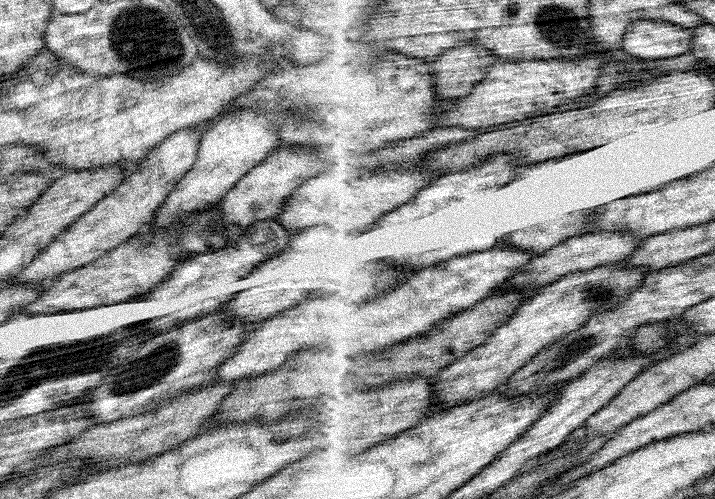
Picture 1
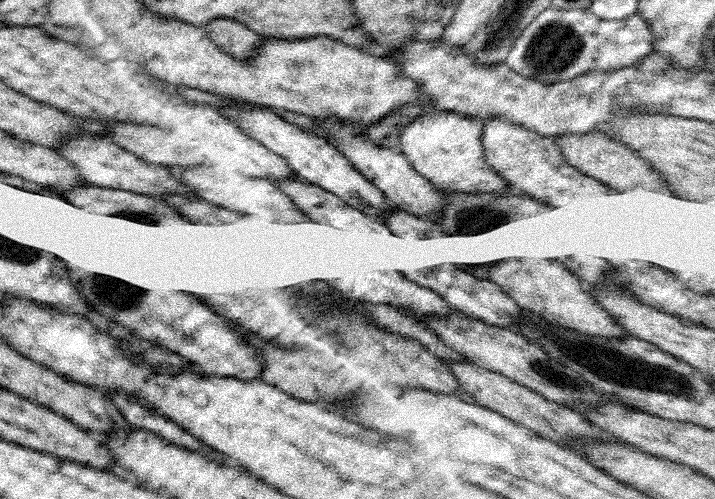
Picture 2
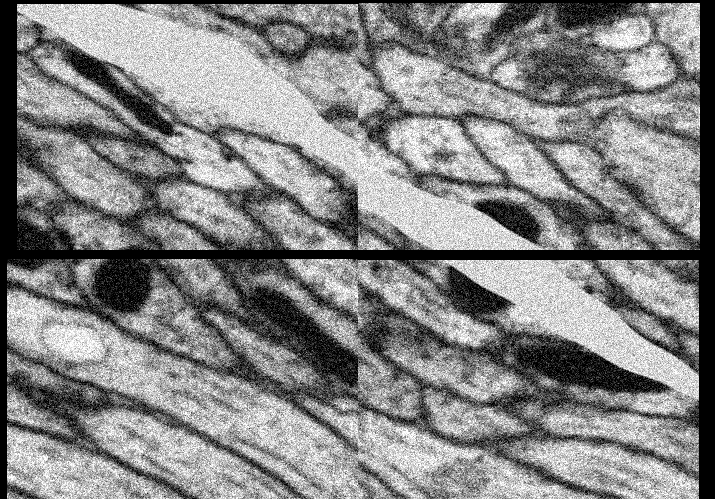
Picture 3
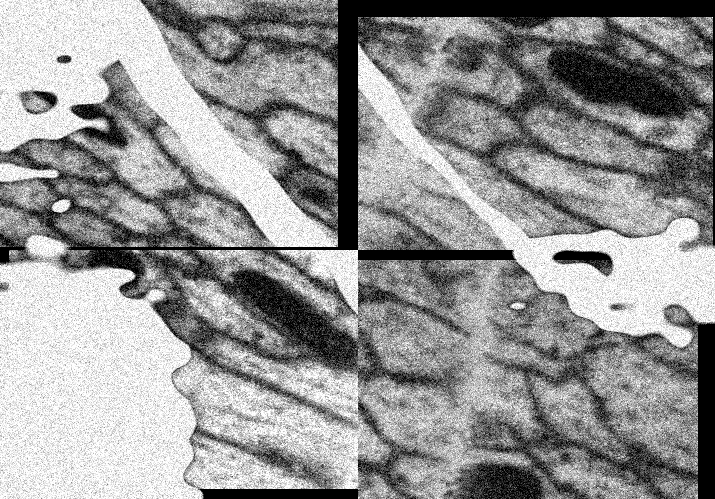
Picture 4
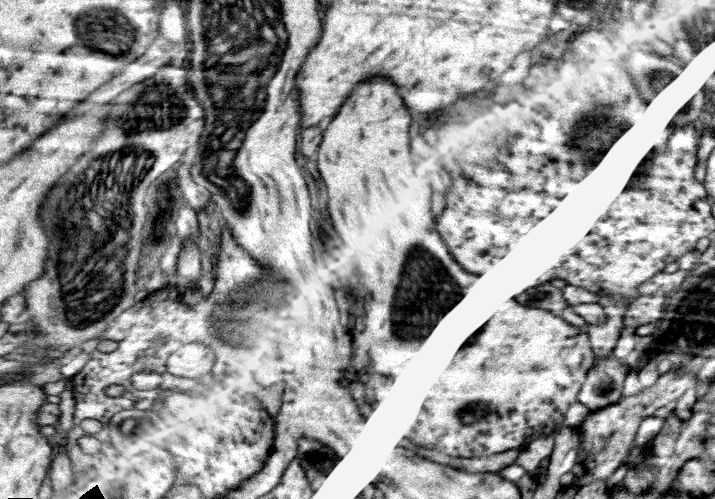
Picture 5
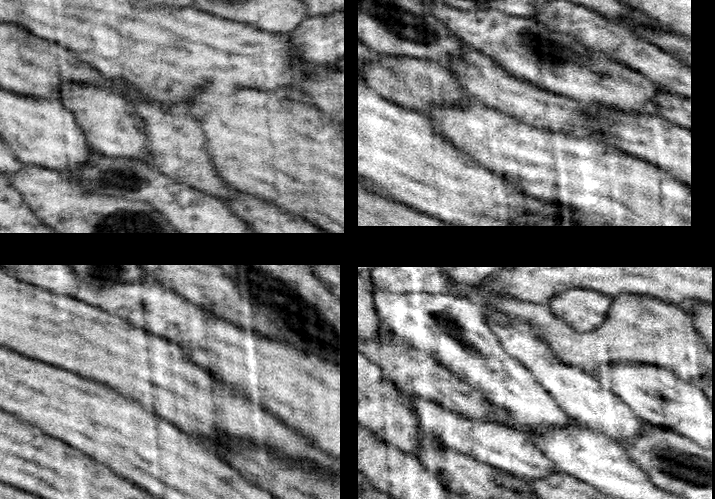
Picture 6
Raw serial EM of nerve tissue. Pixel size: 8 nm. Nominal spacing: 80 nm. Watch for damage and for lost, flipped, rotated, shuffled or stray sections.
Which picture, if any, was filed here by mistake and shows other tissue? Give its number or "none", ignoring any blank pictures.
5

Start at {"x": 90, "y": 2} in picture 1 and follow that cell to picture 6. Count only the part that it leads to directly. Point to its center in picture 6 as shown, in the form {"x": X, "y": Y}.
{"x": 278, "y": 11}

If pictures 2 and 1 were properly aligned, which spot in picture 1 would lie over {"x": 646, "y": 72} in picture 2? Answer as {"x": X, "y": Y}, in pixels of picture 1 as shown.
{"x": 43, "y": 71}

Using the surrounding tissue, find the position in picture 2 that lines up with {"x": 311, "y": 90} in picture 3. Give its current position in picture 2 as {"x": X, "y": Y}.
{"x": 262, "y": 76}

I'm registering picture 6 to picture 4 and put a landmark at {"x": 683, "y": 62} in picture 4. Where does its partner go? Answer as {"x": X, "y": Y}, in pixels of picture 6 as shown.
{"x": 643, "y": 40}

